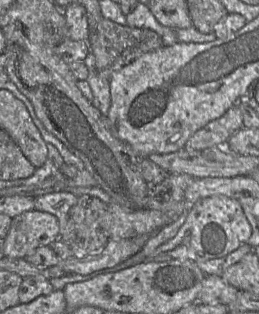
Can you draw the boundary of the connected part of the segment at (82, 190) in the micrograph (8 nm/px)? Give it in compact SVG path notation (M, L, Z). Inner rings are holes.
M72 187L69 191L46 193L35 198L34 209L53 214L59 220L60 235L63 235L68 222L68 213L77 203L78 197L89 195L98 197L105 203L113 201L100 187Z

